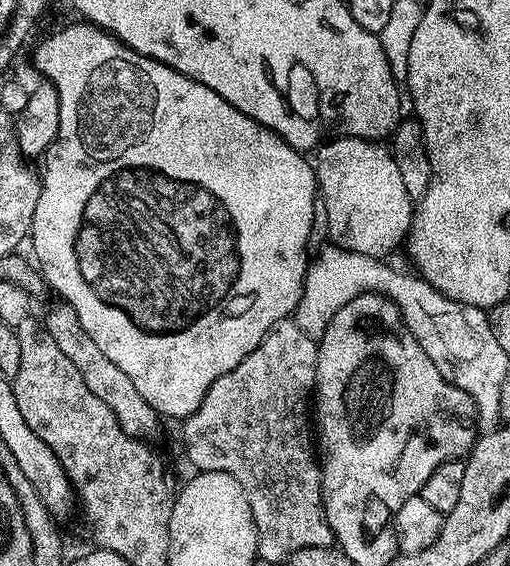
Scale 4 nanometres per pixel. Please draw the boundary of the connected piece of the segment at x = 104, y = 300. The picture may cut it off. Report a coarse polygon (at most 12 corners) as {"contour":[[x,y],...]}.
{"contour":[[88,22],[31,244],[162,418],[303,294],[314,165]]}

